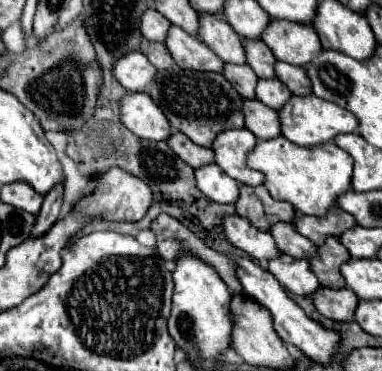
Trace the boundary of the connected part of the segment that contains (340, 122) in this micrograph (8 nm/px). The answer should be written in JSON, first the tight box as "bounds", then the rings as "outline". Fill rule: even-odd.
{"bounds":[279,96,357,148],"outline":[[[293,96],[281,110],[279,110],[279,120],[281,120],[281,132],[287,140],[293,144],[305,146],[305,148],[315,148],[325,142],[335,140],[339,134],[347,132],[357,132],[357,118],[353,112],[339,108],[337,104],[331,104],[327,100],[321,100],[317,96]]]}

